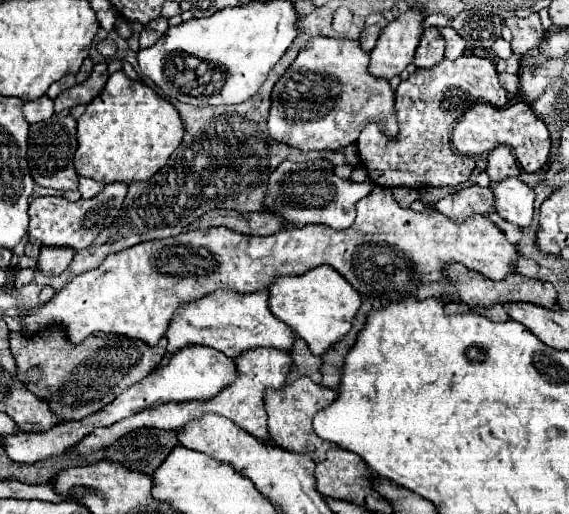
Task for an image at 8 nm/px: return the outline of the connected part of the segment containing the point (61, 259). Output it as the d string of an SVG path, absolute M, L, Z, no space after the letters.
M42 247L36 269L40 273L44 273L46 277L60 275L70 265L72 255L74 255L74 251L58 251L58 247L50 247L50 249Z

